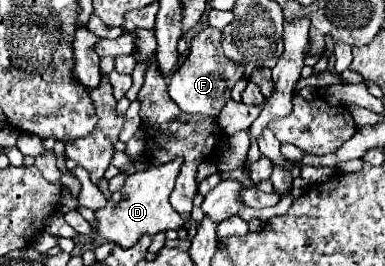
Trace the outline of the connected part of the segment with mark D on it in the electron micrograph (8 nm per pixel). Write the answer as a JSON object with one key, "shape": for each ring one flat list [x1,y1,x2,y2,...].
{"shape":[[180,159,164,163,164,165,156,165,150,167,146,171,138,171,134,175,128,175,122,189,116,191,110,199,108,205,104,209,94,211,96,215,96,227,94,231,106,239,112,241,120,247,132,247,144,233,148,235,156,235,160,231,168,231,168,229,178,229,184,225,180,213,176,213,176,209,170,209,170,193,174,189,174,181,178,177,180,171]]}

